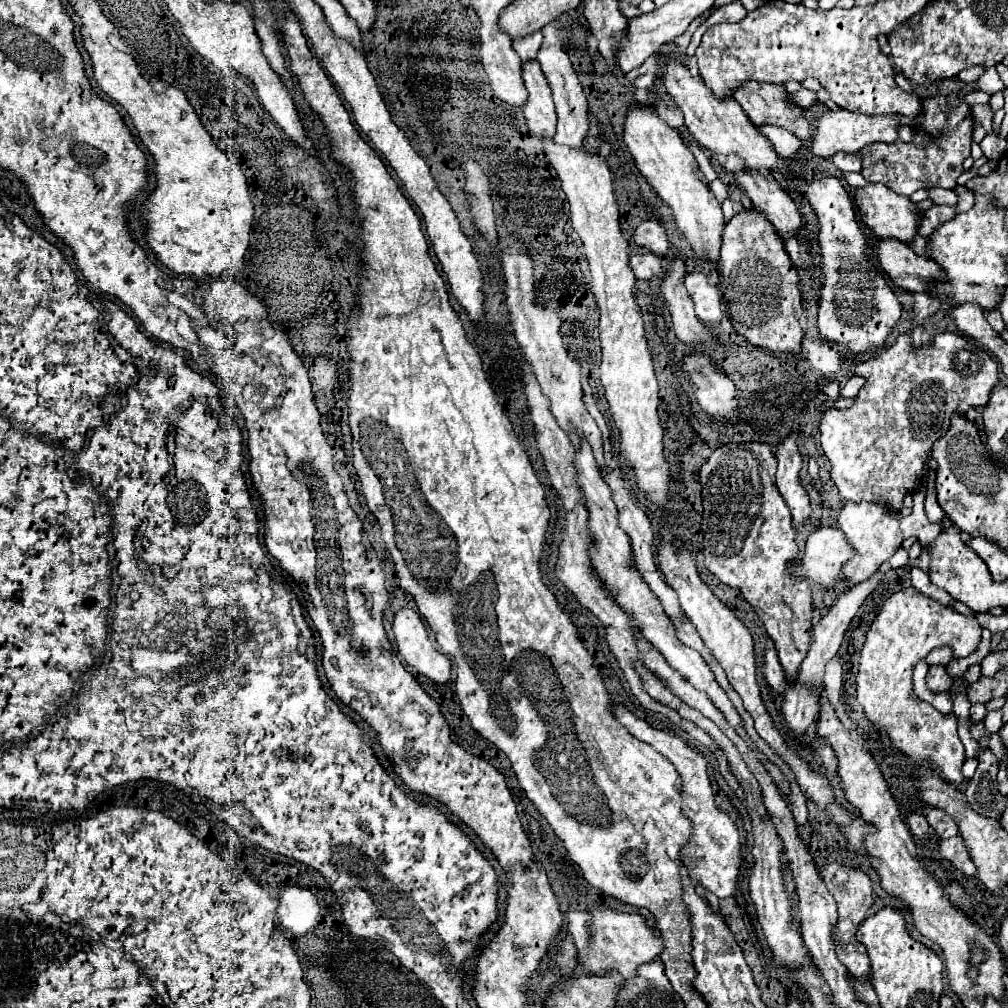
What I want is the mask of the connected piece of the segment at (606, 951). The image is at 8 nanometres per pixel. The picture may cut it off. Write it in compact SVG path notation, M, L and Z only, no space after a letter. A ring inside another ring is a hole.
M596 907L592 909L590 929L594 941L592 949L584 959L578 959L578 963L594 975L602 975L608 973L608 969L616 969L624 979L634 979L638 975L638 967L656 961L664 949L664 939L660 937L660 931L638 913L622 913Z

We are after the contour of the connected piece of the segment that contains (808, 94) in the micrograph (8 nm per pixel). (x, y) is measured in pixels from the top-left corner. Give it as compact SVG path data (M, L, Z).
M805 88L800 89L800 91L795 94L790 94L790 101L792 101L792 103L800 103L800 105L804 105L806 109L812 109L812 107L818 103L816 93Z

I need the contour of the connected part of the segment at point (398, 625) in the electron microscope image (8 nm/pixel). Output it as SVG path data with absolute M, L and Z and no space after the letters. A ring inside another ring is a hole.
M400 609L394 617L394 639L402 659L418 673L430 677L436 683L448 683L452 673L452 661L432 647L434 639L422 617L412 609Z

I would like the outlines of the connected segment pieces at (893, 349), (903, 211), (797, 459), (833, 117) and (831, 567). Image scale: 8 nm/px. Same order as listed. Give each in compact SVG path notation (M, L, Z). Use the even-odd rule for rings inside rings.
M940 333L932 343L926 343L922 345L918 351L912 349L912 341L908 335L902 335L898 337L888 349L884 349L882 353L874 355L872 359L860 363L856 367L856 375L862 375L866 377L866 385L860 389L860 393L856 395L856 403L850 407L850 409L828 409L820 421L820 443L822 443L822 451L824 455L830 459L832 463L832 481L836 483L840 495L844 499L850 499L850 501L874 501L874 499L880 499L882 503L886 503L890 509L902 509L902 499L904 499L904 493L912 491L914 487L918 487L920 483L920 477L922 477L922 465L924 461L930 457L930 449L932 449L932 443L942 437L946 431L948 431L948 425L950 425L950 415L954 411L960 411L960 413L966 413L968 407L986 407L988 405L988 397L992 393L992 389L998 385L1000 377L998 377L998 363L982 349L964 349L964 341L962 341L962 335L958 333Z
M870 183L862 189L856 189L854 193L854 201L856 207L860 211L860 219L882 239L898 239L904 243L910 243L916 235L918 235L918 223L920 223L920 213L918 213L918 205L912 203L908 197L904 195L896 195L892 193L888 187L880 185L880 183Z
M790 435L778 445L776 459L778 459L776 487L784 497L786 505L790 507L794 527L802 529L812 513L812 507L810 507L810 497L798 479L798 473L802 469L802 457L796 449L796 435Z
M844 109L830 111L830 113L820 115L816 131L810 141L810 147L812 147L812 153L818 157L832 157L840 151L858 153L860 149L864 149L876 141L884 141L884 143L896 141L898 129L900 129L898 115L864 115L864 113L850 113Z
M822 527L816 529L808 541L804 555L792 565L792 575L808 577L814 583L830 589L842 579L842 567L854 555L854 547L848 543L840 529Z

